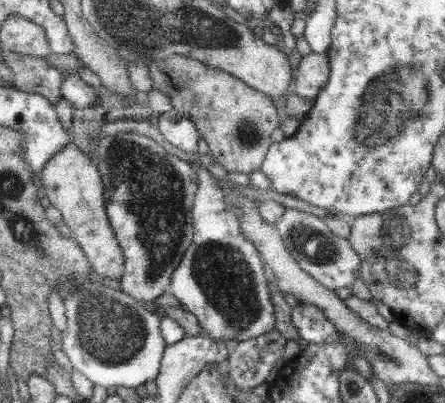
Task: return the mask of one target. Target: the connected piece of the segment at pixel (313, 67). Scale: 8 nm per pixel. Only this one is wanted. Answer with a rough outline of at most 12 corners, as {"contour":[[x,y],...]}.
{"contour":[[311,52],[291,92],[314,101],[328,82],[327,55]]}

